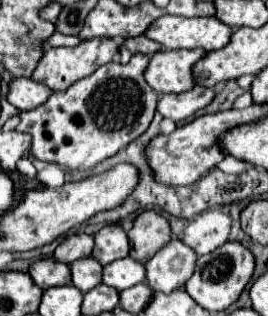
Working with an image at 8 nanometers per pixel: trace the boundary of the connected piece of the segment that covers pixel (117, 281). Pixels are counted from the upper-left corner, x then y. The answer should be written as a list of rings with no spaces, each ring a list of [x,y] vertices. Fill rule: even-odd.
[[[132,257],[118,259],[118,261],[104,267],[104,283],[118,289],[118,291],[142,283],[144,277],[146,277],[144,265],[134,261]]]

